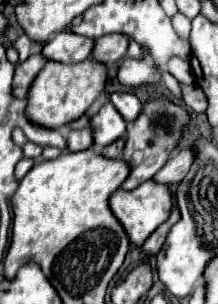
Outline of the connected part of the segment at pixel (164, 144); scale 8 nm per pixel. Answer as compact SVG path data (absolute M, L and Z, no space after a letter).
M159 97L157 101L149 101L145 105L143 113L139 115L139 119L135 123L127 123L127 141L117 139L115 143L101 149L101 155L109 157L109 159L117 159L121 153L121 159L129 165L129 175L123 181L121 189L131 191L131 189L139 187L141 183L149 181L155 175L155 171L159 171L159 167L163 167L171 147L175 147L177 139L181 137L181 129L185 123L189 123L187 111L175 103L169 103L165 97Z

